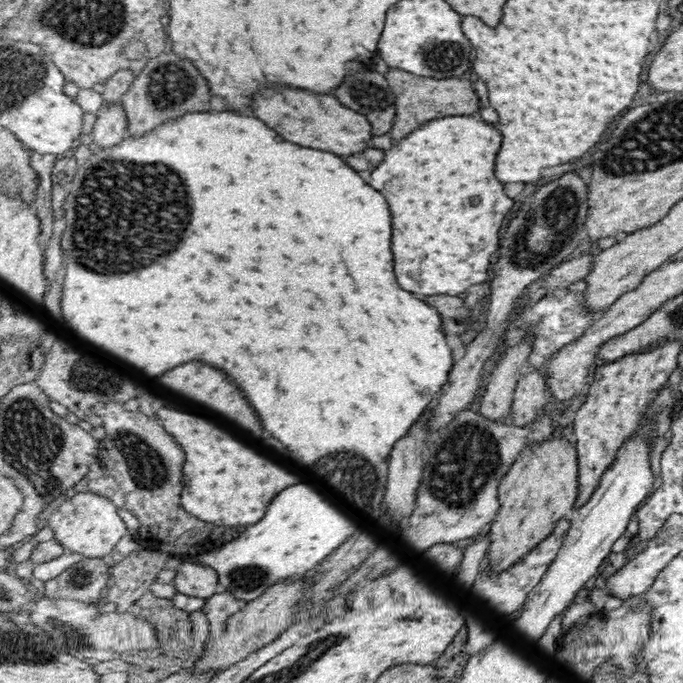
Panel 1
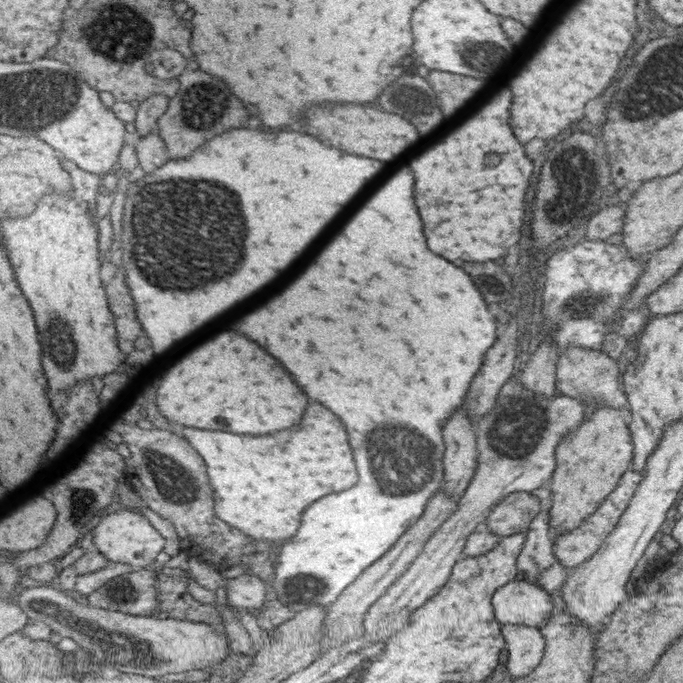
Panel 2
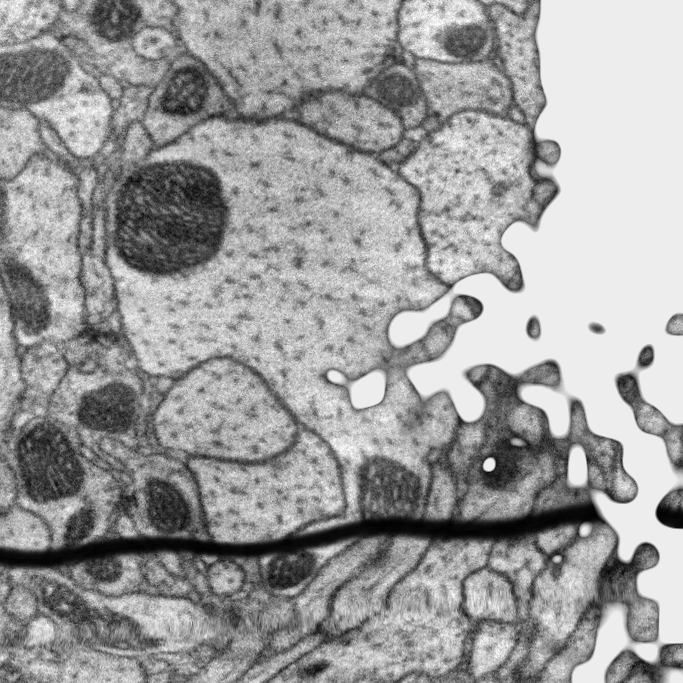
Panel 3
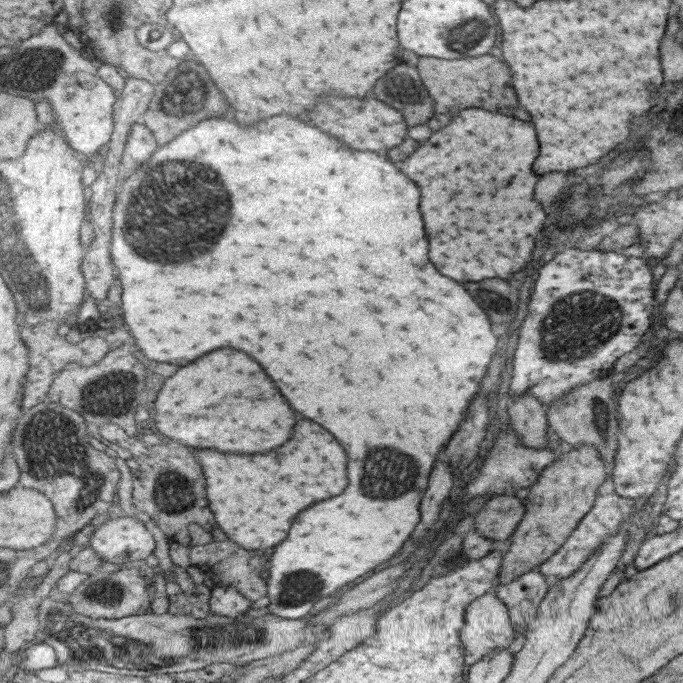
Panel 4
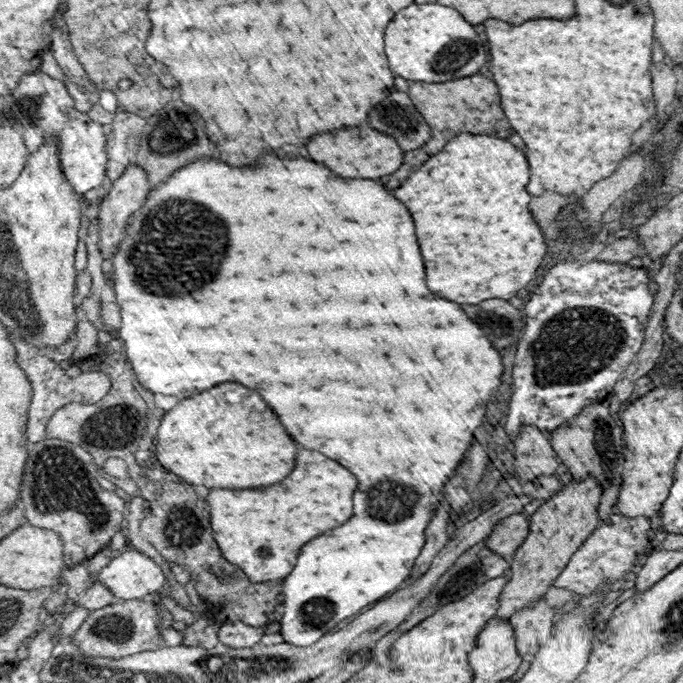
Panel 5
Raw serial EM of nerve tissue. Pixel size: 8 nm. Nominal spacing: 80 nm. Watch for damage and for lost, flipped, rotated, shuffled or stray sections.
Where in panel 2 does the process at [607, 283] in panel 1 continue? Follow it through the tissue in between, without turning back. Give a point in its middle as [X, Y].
[661, 206]

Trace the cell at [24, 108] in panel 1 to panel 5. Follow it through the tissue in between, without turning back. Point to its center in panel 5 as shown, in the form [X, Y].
[43, 102]

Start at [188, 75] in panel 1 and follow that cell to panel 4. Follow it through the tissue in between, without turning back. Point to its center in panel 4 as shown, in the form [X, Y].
[188, 95]

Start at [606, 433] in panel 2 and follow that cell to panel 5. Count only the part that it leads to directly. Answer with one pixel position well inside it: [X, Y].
[559, 528]

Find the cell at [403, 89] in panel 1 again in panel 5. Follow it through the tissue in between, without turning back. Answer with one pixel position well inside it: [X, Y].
[472, 105]

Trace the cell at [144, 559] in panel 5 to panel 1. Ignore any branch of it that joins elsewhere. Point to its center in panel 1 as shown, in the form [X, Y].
[89, 524]

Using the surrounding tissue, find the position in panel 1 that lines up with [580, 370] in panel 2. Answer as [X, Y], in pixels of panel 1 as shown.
[535, 410]

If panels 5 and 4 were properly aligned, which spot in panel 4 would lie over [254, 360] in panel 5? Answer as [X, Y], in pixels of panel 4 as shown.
[257, 330]

